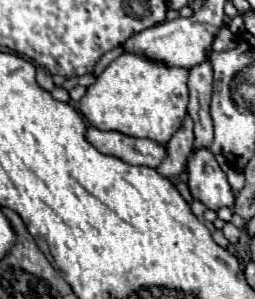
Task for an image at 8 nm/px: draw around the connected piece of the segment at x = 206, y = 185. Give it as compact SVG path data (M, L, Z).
M208 148L196 150L196 154L188 158L186 172L192 198L200 200L210 210L218 210L222 206L232 208L234 194L228 186L226 174L220 170L214 154Z

